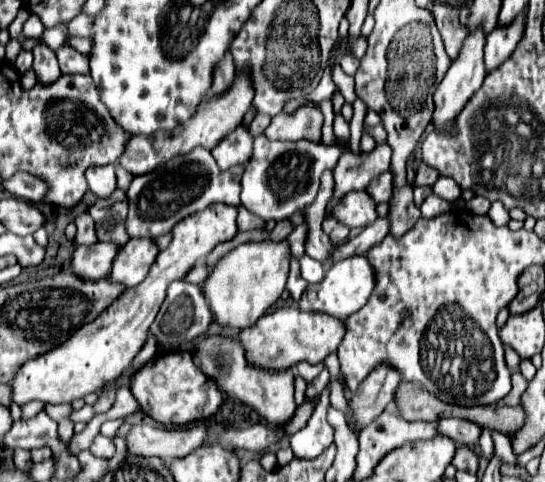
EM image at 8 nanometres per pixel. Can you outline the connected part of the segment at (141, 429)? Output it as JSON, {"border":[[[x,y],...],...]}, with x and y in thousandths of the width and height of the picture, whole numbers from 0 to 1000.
{"border":[[[266,863],[253,882],[244,882],[237,902],[229,907],[229,927],[237,944],[262,948],[339,948],[354,932],[369,927],[376,915],[376,886],[358,882],[350,890],[306,894],[292,890],[292,880],[273,863]]]}

